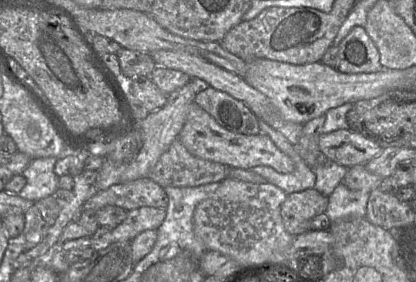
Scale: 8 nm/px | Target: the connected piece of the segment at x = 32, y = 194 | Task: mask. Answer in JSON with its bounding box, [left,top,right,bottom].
[17,157,58,202]

